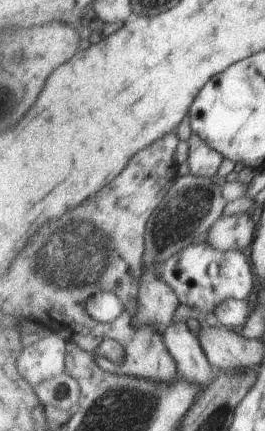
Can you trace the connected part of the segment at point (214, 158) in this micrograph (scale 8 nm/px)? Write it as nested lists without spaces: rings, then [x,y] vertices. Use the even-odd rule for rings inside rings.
[[[198,133],[190,135],[190,152],[188,155],[188,165],[190,172],[196,175],[216,177],[218,167],[224,163],[224,154],[215,151],[204,141]]]

